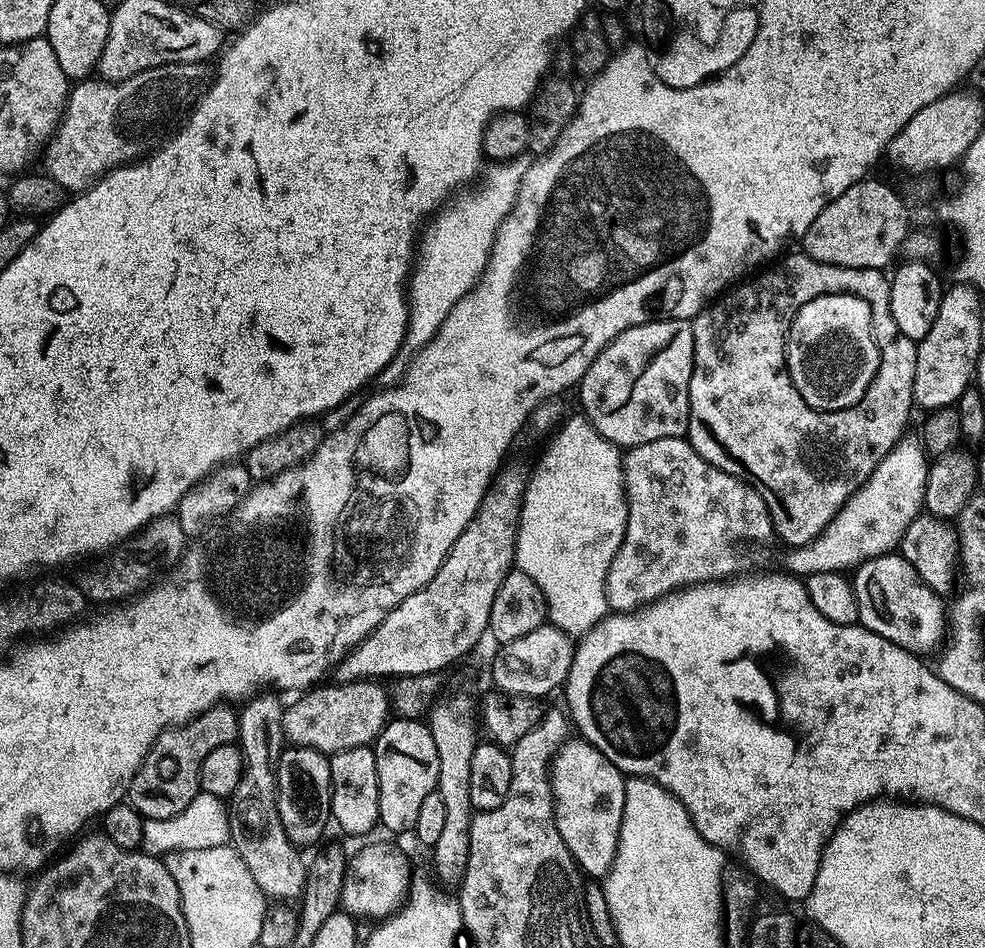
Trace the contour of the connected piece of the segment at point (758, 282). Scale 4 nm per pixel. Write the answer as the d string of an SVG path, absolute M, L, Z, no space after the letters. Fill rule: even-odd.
M803 254L779 260L777 259L771 265L773 268L769 272L764 272L761 276L746 281L745 284L737 283L731 290L725 291L719 298L713 299L691 321L694 334L694 366L690 378L690 406L688 407L686 439L692 449L706 463L752 485L762 498L769 518L772 519L775 535L777 537L780 535L785 540L785 545L797 546L808 544L820 535L827 524L842 510L847 500L870 478L872 471L886 458L891 448L900 441L905 433L904 427L908 424L908 415L911 414L912 408L914 409L912 391L914 390L917 341L906 338L906 334L902 334L902 330L898 330L898 322L894 322L894 318L890 314L890 280L881 269L834 266L826 262L818 262ZM840 288L848 288L848 292L860 292L860 296L868 296L868 300L872 300L872 312L876 312L876 328L880 328L880 348L884 348L884 364L880 364L880 376L876 376L876 384L872 384L872 392L868 392L868 396L864 396L864 404L860 404L860 408L852 408L852 412L840 412L840 416L816 416L816 412L808 412L808 408L804 408L804 404L800 404L800 396L796 396L796 392L792 392L792 384L788 384L788 376L784 376L784 372L780 372L780 344L784 344L784 340L780 340L780 328L788 328L788 316L792 316L792 312L796 312L796 308L800 308L800 304L804 304L804 300L808 300L808 296L816 296L816 292L840 292Z

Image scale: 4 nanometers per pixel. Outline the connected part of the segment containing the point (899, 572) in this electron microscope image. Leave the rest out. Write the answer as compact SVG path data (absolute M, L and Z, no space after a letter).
M887 554L869 560L855 569L851 581L858 598L859 623L874 634L917 654L930 651L943 638L943 599L925 584L904 556Z

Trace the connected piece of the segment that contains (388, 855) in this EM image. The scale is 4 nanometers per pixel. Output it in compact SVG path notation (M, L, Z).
M368 844L347 861L340 904L353 917L369 916L372 922L380 922L404 908L413 884L412 864L402 849L392 844Z

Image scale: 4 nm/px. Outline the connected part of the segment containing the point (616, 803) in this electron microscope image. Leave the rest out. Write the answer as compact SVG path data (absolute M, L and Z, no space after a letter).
M583 738L563 741L552 757L552 813L556 816L558 834L562 834L562 842L577 865L592 875L589 877L603 877L616 856L616 843L620 841L620 823L624 813L625 779L625 773L620 772L618 766L606 758L606 754Z

